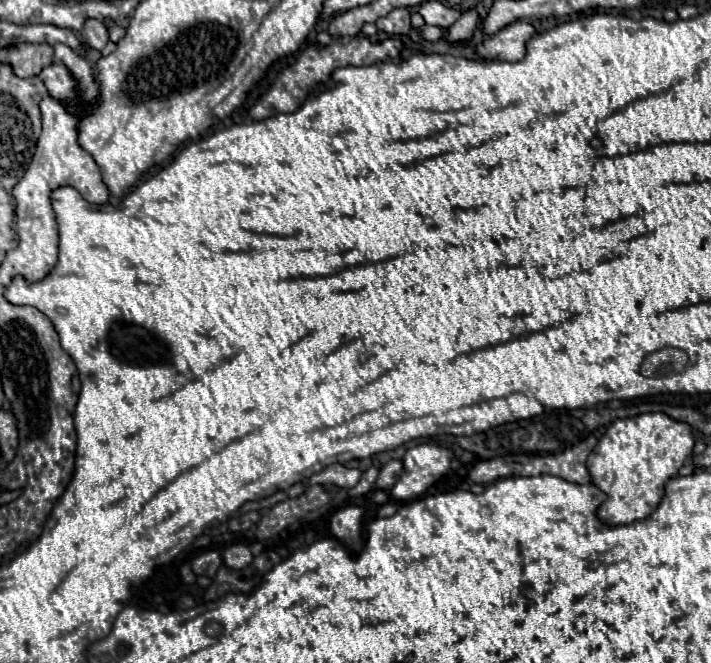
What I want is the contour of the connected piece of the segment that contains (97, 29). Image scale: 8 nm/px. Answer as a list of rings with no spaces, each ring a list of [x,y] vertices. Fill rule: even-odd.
[[[88,18],[88,20],[84,22],[82,34],[84,34],[84,38],[88,40],[88,44],[90,44],[92,48],[96,48],[96,50],[102,50],[102,48],[106,46],[106,42],[108,42],[108,30],[106,30],[104,24],[102,24],[100,20],[96,20],[96,18]]]

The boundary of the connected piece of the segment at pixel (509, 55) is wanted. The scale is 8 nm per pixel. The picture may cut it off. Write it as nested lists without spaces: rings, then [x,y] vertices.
[[[516,20],[496,32],[494,36],[486,36],[476,46],[476,53],[483,60],[508,60],[518,62],[526,54],[526,42],[532,38],[534,28],[524,20]]]

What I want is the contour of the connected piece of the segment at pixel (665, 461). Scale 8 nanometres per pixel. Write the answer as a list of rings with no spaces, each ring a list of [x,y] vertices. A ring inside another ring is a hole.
[[[660,412],[612,422],[586,460],[592,484],[606,494],[596,516],[610,526],[622,526],[652,514],[662,500],[664,484],[676,476],[684,460],[690,458],[692,448],[694,436],[690,426]]]

